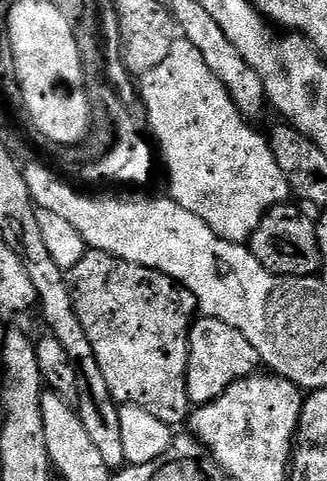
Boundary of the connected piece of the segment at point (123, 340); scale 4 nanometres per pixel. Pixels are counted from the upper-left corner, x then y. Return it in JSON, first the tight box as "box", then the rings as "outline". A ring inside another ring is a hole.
{"box":[66,249,198,428],"outline":[[[89,249],[82,260],[67,271],[66,277],[76,311],[94,348],[94,356],[98,356],[102,376],[106,376],[106,384],[110,384],[110,392],[117,404],[146,408],[150,416],[158,416],[162,424],[173,428],[179,428],[183,422],[185,425],[194,409],[186,392],[188,341],[192,323],[198,314],[194,295],[183,284],[154,268],[122,260],[101,250]]]}

